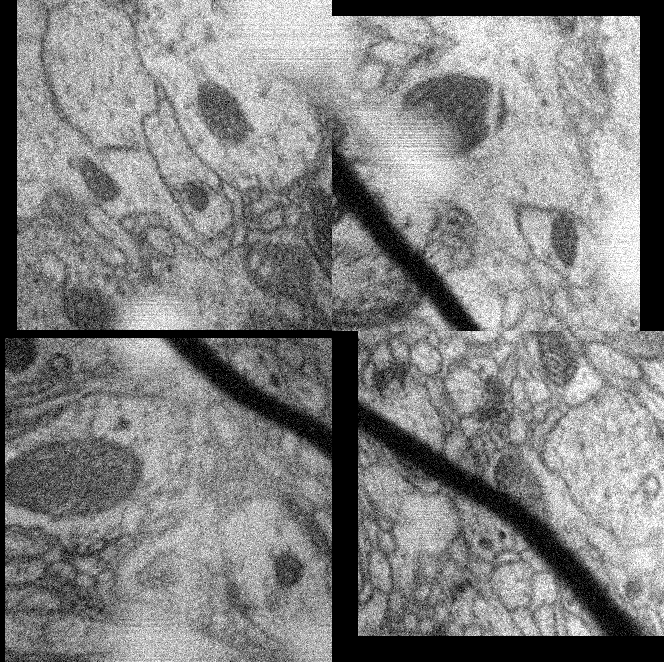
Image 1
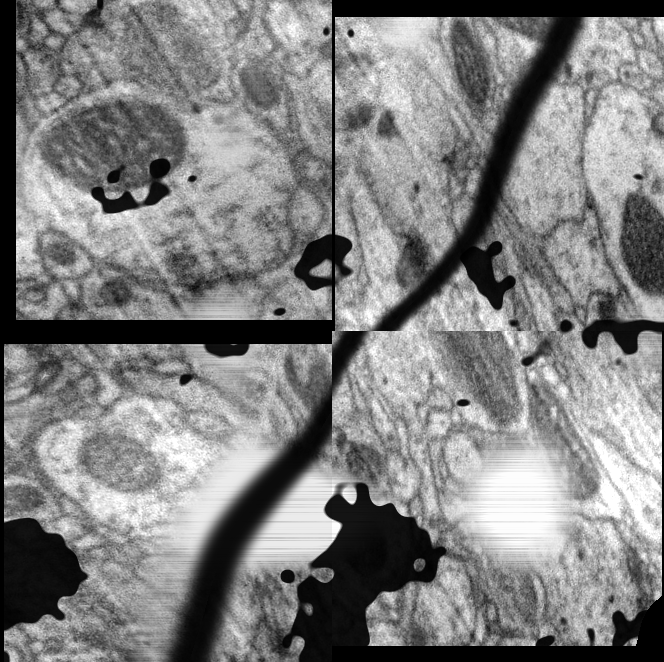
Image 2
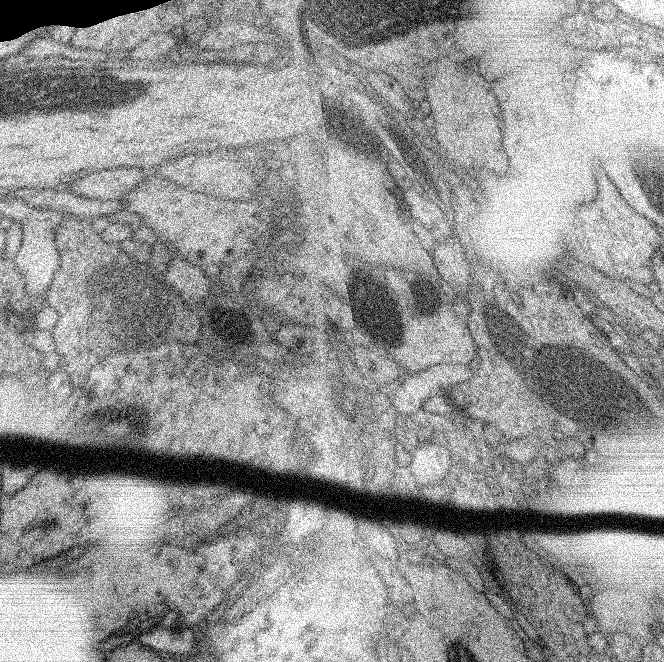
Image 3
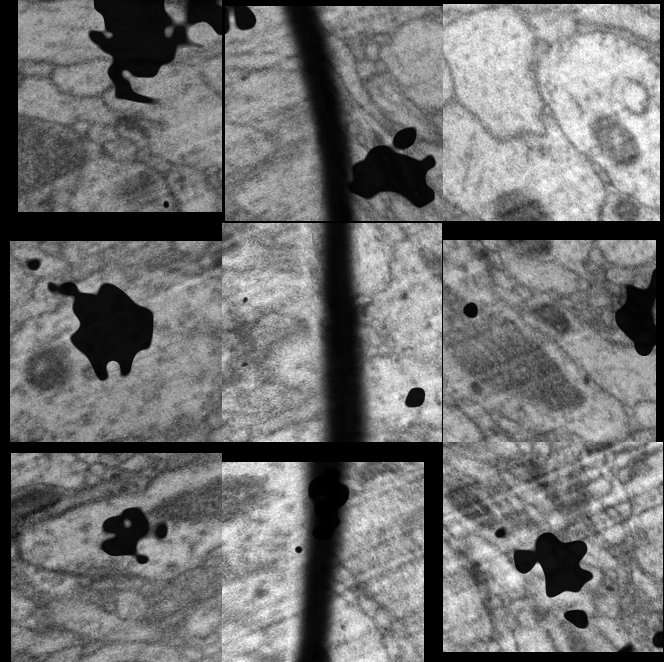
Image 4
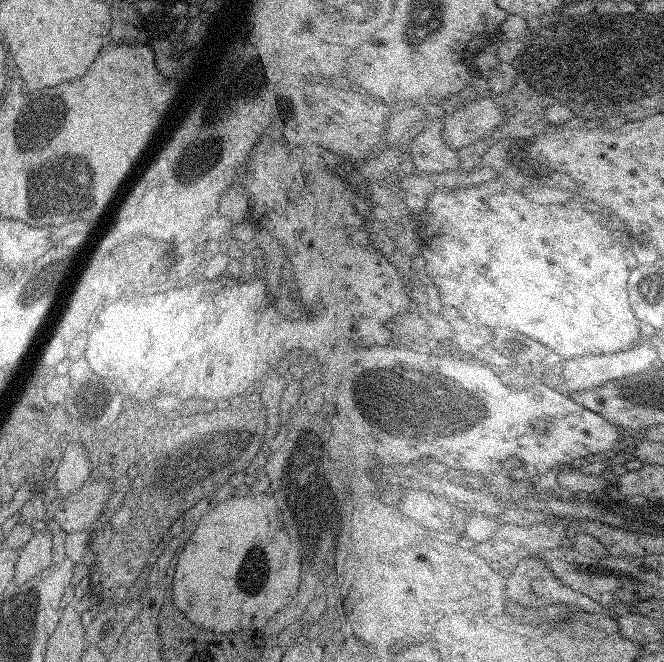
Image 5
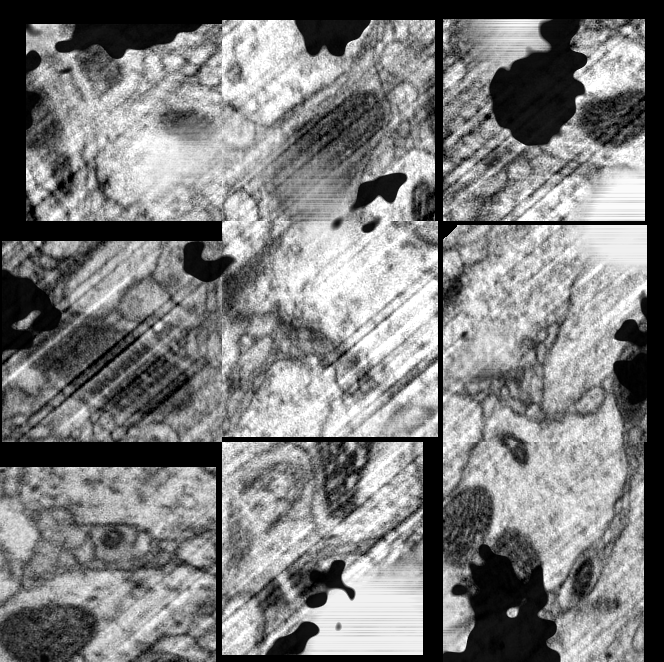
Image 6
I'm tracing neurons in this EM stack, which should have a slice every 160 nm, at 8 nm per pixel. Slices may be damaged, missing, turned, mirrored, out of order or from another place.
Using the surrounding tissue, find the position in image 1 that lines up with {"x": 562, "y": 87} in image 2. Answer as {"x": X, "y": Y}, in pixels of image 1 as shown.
{"x": 111, "y": 0}

